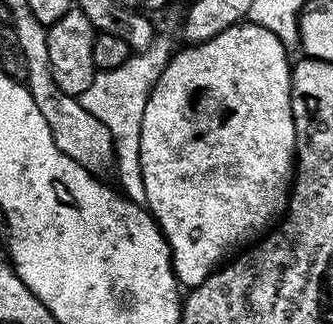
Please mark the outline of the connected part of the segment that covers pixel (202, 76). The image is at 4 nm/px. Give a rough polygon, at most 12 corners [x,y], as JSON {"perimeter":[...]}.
{"perimeter":[[244,22],[172,55],[146,207],[202,286],[286,213],[293,60]]}

